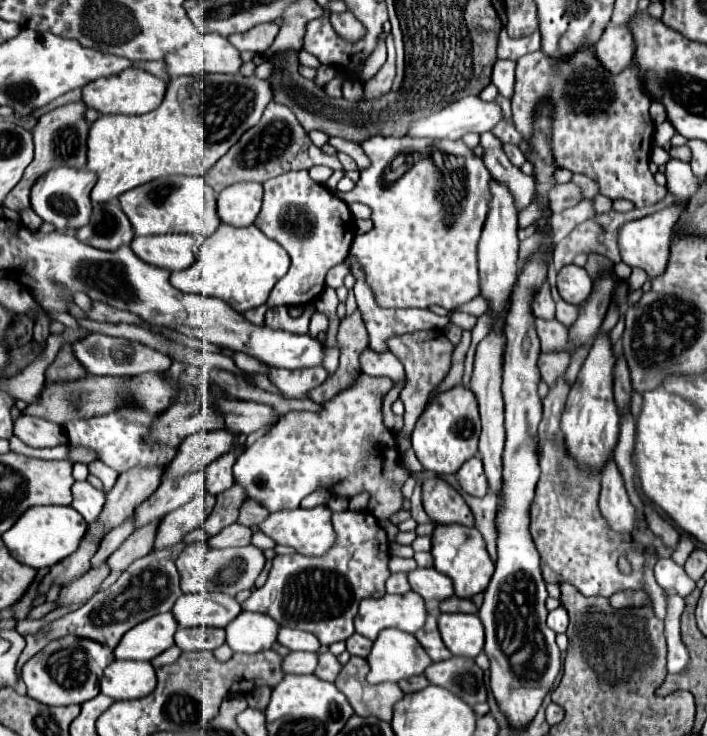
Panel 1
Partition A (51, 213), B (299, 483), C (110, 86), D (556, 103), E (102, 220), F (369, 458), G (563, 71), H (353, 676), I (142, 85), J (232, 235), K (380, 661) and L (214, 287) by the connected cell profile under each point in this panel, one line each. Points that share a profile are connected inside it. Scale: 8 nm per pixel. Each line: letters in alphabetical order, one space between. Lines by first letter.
A
B F
C I
D G
E
H
J L
K

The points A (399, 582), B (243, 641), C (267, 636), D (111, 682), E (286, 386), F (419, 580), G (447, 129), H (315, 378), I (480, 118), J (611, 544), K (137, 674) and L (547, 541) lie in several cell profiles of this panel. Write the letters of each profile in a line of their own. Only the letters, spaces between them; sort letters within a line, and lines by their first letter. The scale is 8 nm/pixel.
A
B C
D K
E H
F
G I
J L

